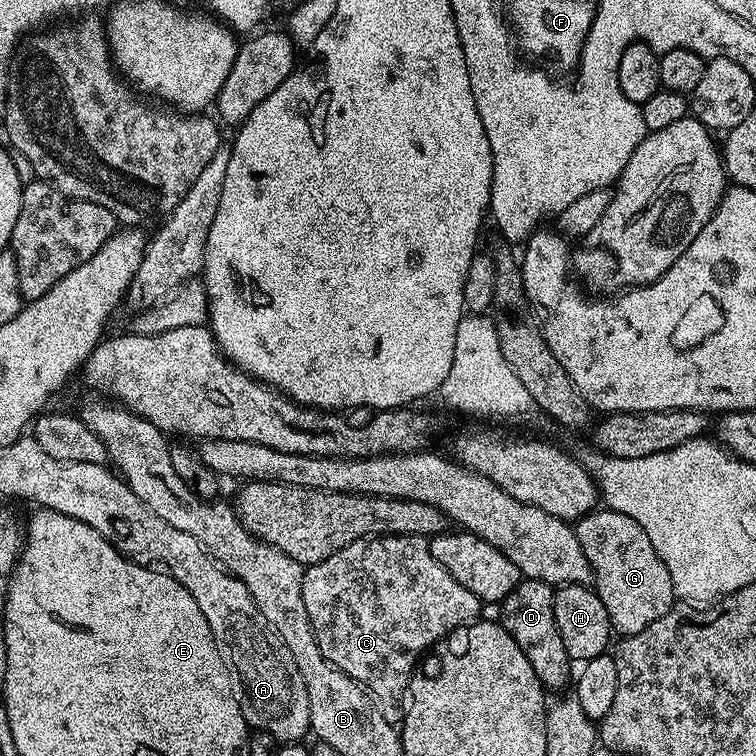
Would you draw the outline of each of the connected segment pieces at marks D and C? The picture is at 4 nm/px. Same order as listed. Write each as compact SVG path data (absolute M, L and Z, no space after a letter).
M521 579L520 584L502 601L504 629L518 642L522 654L526 654L526 662L534 666L534 674L540 679L545 689L569 687L573 675L573 665L566 654L566 645L562 642L562 634L558 634L558 622L554 622L554 588L541 580Z
M387 534L383 536L369 536L367 540L350 542L350 546L330 554L330 558L326 558L317 564L307 565L304 569L304 577L302 578L302 602L306 602L306 614L310 614L310 626L314 630L314 638L318 642L318 650L322 650L324 657L335 668L342 670L342 674L346 674L349 678L356 681L368 693L369 697L375 700L376 706L386 718L386 722L395 725L399 725L403 721L406 711L408 684L412 681L413 672L417 671L418 661L429 649L439 644L449 632L454 632L457 628L463 628L465 624L473 623L481 615L480 608L482 609L481 600L474 594L470 594L470 590L466 590L466 586L462 586L462 582L455 580L450 574L450 570L442 567L434 559L434 554L430 554L428 540L425 537L390 536Z

